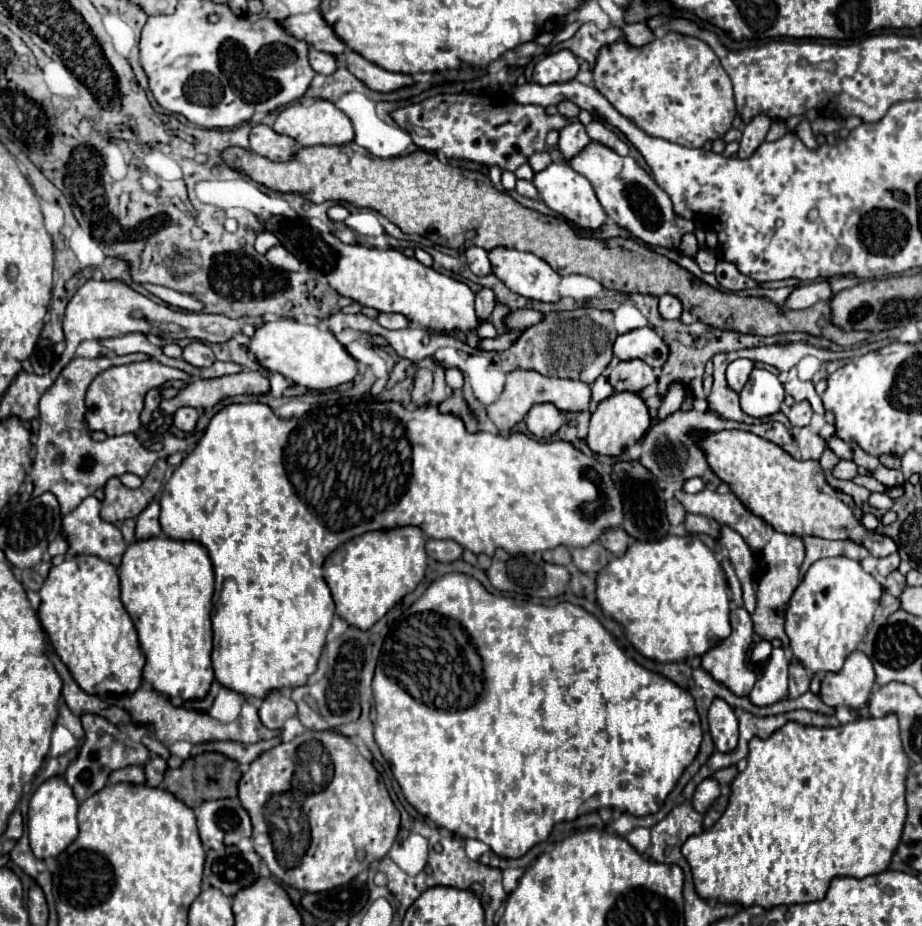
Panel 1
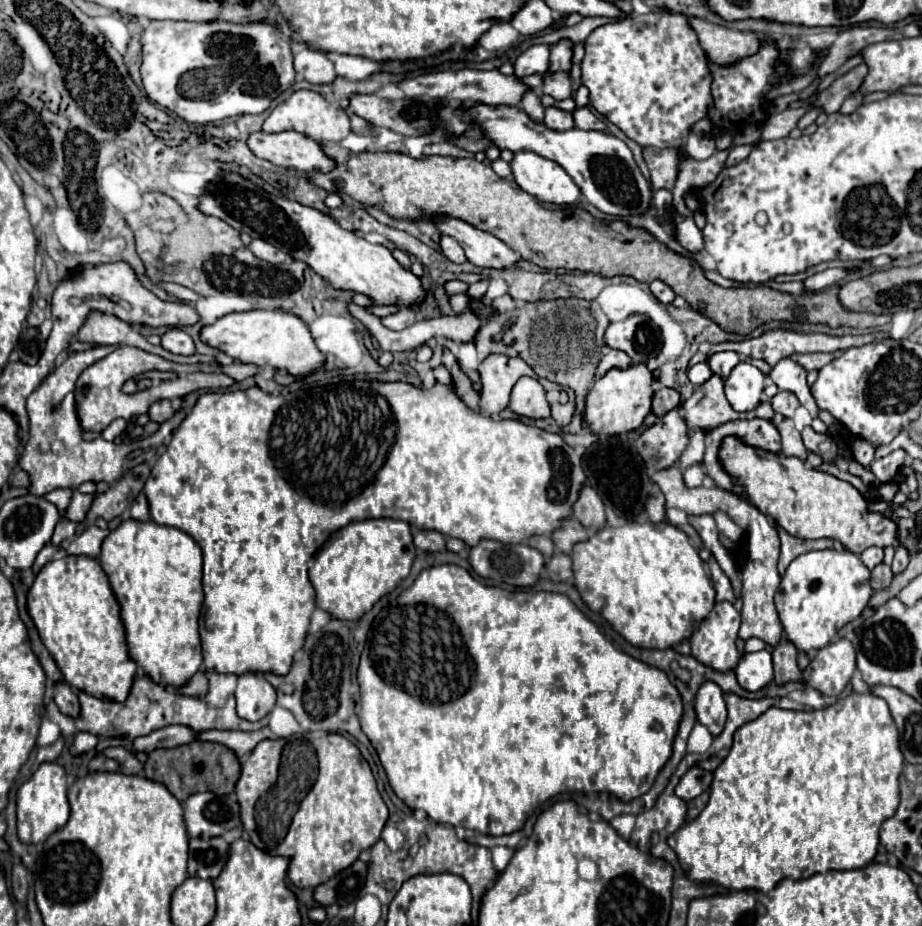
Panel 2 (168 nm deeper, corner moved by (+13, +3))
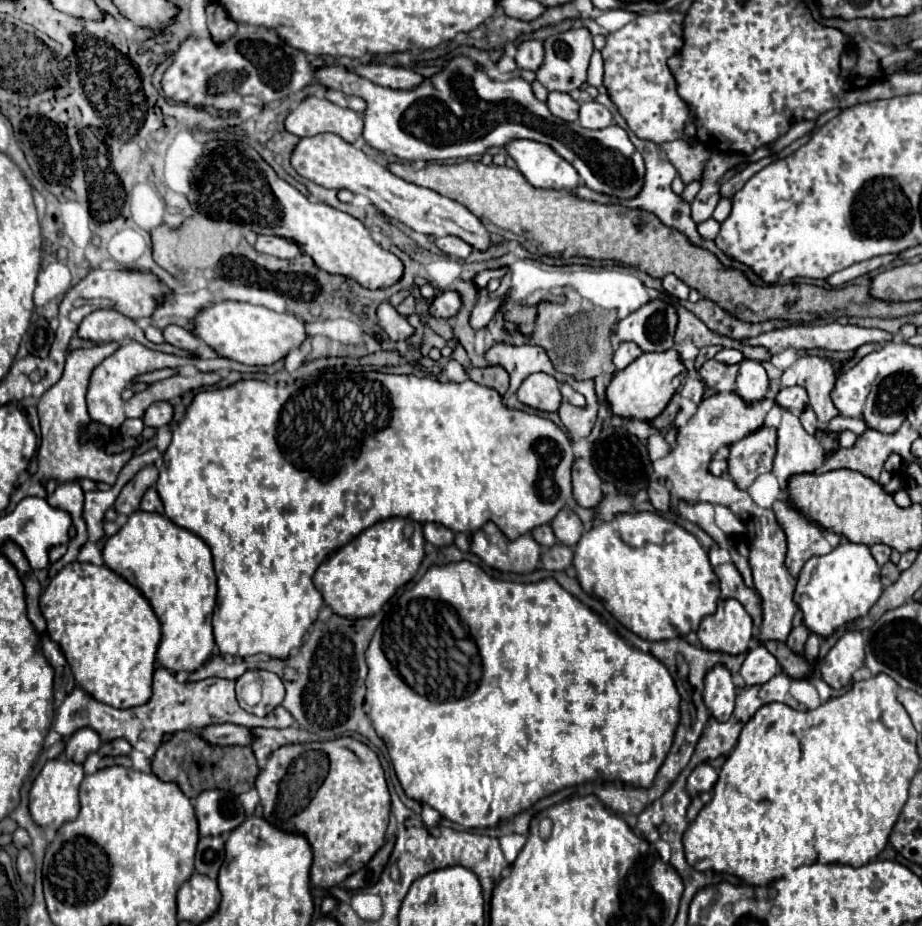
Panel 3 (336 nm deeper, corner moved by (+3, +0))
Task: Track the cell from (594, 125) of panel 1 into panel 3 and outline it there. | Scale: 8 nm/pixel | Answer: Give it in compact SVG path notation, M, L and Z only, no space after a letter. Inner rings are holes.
M591 100L587 104L581 104L579 124L583 128L605 128L611 122L613 122L613 116L611 116L611 112L603 104L599 104L595 100Z

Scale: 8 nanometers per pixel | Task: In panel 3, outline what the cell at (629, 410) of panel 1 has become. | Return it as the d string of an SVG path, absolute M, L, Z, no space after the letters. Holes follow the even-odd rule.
M671 348L665 352L643 352L625 370L615 374L615 378L607 386L607 400L617 416L653 420L669 404L671 396L683 384L685 376L687 376L687 368L683 366L677 350Z

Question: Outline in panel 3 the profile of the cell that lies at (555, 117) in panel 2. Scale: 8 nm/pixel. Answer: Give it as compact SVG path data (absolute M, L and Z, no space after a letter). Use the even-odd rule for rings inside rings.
M549 92L547 106L549 106L549 112L553 116L559 116L559 118L563 118L567 122L575 122L577 120L579 104L567 92Z

